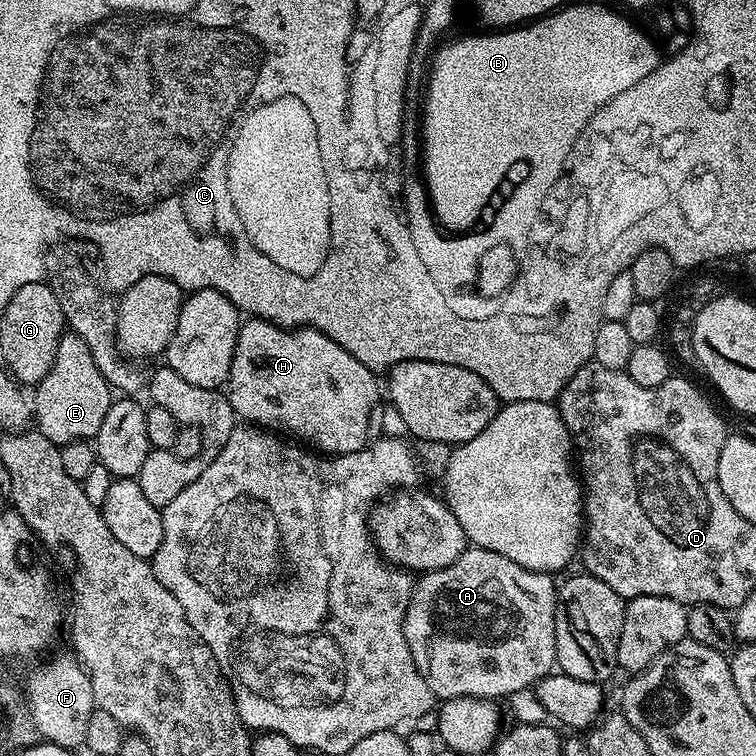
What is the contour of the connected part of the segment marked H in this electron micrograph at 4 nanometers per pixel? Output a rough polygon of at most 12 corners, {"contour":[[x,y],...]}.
{"contour":[[241,323],[241,421],[345,456],[381,435],[377,373],[316,328]]}

